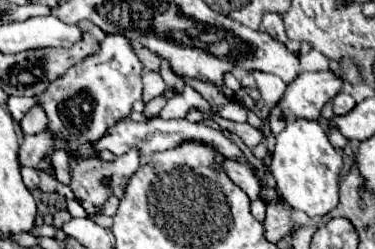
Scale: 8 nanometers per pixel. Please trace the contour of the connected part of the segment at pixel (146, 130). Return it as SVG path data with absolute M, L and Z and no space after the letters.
M155 117L155 119L149 119L147 123L135 123L135 121L117 123L115 127L111 127L111 135L105 135L103 139L99 139L99 143L95 143L95 149L97 151L109 149L115 155L123 155L131 147L139 147L139 151L143 151L143 155L151 155L155 151L165 151L167 147L175 147L175 143L181 143L183 139L207 139L207 143L215 143L215 147L219 147L219 151L223 151L223 155L231 155L231 159L235 159L235 161L245 161L245 155L241 153L241 149L237 145L233 145L221 131L215 131L215 129L199 125L199 123L191 123L187 119Z

